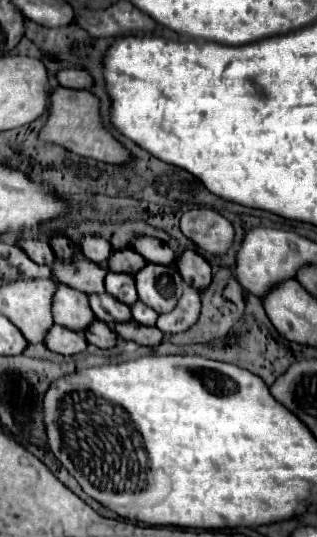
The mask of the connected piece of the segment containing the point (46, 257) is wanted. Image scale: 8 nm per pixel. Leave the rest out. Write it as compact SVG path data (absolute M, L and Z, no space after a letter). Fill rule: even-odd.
M21 240L19 246L27 252L27 256L37 262L37 264L45 264L45 266L53 266L55 262L55 254L51 250L51 246L47 242L41 242L41 240Z

